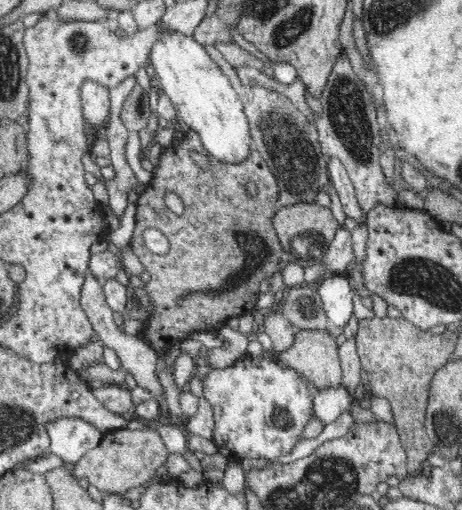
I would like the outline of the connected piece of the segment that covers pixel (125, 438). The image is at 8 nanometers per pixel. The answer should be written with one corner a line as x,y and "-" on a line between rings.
120,428
108,430
103,433
100,443
95,448
88,450
72,467
73,475
77,480
84,476
90,485
96,486
103,493
120,493
132,489
132,487
145,485
152,480
156,469
165,463
168,453
164,441
156,429
131,430

